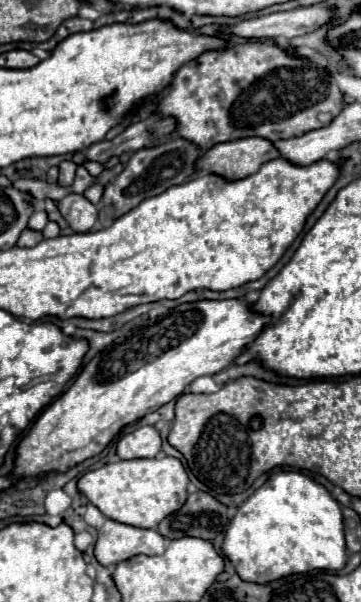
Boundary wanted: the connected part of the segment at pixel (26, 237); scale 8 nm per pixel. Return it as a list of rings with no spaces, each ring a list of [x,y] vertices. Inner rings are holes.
[[[25,229],[25,231],[21,233],[21,237],[19,237],[17,245],[19,245],[19,247],[35,247],[35,245],[37,245],[37,243],[41,243],[41,241],[43,241],[41,233],[35,233],[35,231]]]

